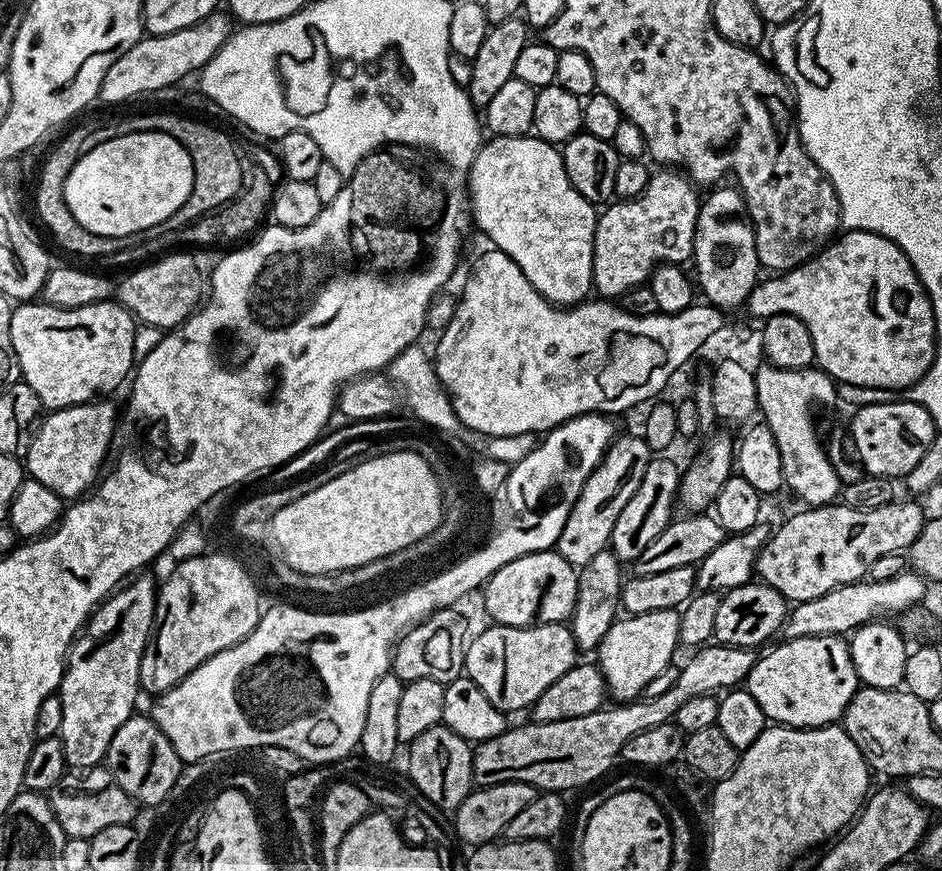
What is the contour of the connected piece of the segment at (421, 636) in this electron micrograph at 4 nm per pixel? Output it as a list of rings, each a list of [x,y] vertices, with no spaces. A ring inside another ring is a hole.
[[[455,607],[442,608],[418,624],[413,624],[394,645],[390,657],[391,671],[399,680],[434,678],[445,686],[464,672],[464,649],[470,639],[468,624],[456,613]]]

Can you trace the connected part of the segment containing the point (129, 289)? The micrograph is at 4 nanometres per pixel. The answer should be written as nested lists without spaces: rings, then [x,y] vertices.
[[[184,250],[164,254],[153,264],[136,268],[118,284],[118,303],[128,309],[141,325],[171,330],[183,324],[197,308],[201,307],[200,276],[196,273],[196,260]]]

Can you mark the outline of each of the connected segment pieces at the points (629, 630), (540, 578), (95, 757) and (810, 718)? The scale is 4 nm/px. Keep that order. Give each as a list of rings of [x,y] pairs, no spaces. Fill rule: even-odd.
[[[677,609],[647,612],[641,616],[625,615],[617,619],[616,623],[610,626],[610,630],[606,630],[598,649],[598,655],[600,655],[598,667],[600,673],[604,675],[607,695],[611,699],[613,696],[616,699],[613,701],[616,702],[631,702],[643,697],[646,686],[650,686],[650,682],[654,682],[654,678],[658,678],[658,674],[662,674],[662,670],[666,670],[673,663],[672,655],[675,654],[679,644],[680,613]]]
[[[549,550],[546,552],[535,552],[534,554],[526,554],[522,558],[514,558],[514,562],[506,562],[506,566],[498,568],[493,576],[488,579],[487,584],[482,589],[484,595],[484,608],[488,611],[488,616],[493,625],[503,626],[506,628],[530,628],[534,624],[554,624],[557,622],[564,622],[571,617],[574,606],[576,605],[576,577],[578,575],[577,569],[570,562],[566,562],[566,558],[562,558],[559,552]]]
[[[140,574],[129,579],[116,589],[108,599],[97,606],[88,618],[82,631],[68,647],[68,659],[64,662],[64,677],[60,679],[58,695],[62,702],[62,726],[59,738],[62,742],[62,754],[69,769],[94,768],[105,763],[108,747],[118,734],[118,730],[137,711],[136,699],[142,696],[140,686],[140,667],[142,654],[148,644],[156,622],[157,581]]]
[[[811,636],[794,638],[780,642],[777,648],[769,647],[765,656],[761,655],[750,670],[746,690],[762,706],[765,717],[780,726],[790,728],[824,728],[836,724],[843,717],[848,703],[856,689],[861,687],[858,674],[854,670],[852,650],[844,636]]]

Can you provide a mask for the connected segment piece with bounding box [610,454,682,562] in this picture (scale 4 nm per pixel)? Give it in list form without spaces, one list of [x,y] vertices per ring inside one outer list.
[[[660,454],[648,463],[646,466],[646,474],[642,474],[642,482],[638,482],[638,490],[634,490],[634,495],[630,498],[630,502],[626,502],[622,514],[618,514],[618,522],[614,522],[610,551],[621,562],[636,561],[638,554],[642,554],[642,550],[646,550],[646,546],[650,546],[650,542],[654,542],[654,538],[658,538],[658,534],[662,534],[662,530],[666,530],[666,526],[671,524],[674,519],[672,507],[677,507],[678,504],[682,468],[681,465],[676,465],[674,461],[667,460],[668,458],[667,455]]]

